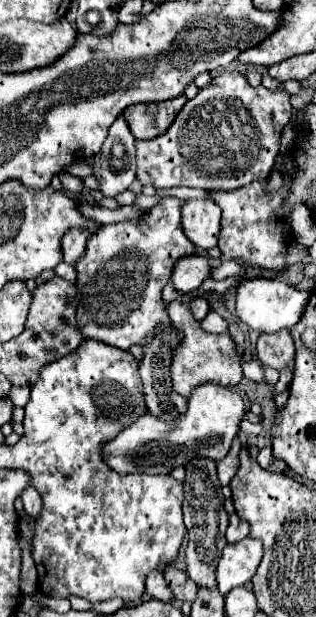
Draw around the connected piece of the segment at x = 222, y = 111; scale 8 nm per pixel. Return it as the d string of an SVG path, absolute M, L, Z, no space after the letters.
M223 72L219 76L215 76L211 80L209 86L201 88L199 94L193 98L193 100L187 100L187 104L183 106L183 110L177 114L175 122L169 126L169 130L153 140L137 140L135 142L135 148L137 148L137 180L147 186L155 186L155 188L165 188L165 186L191 186L191 188L201 188L201 190L237 190L237 188L243 188L251 182L265 182L275 166L275 160L277 160L277 154L279 154L279 136L281 136L281 130L283 126L287 126L293 118L293 106L289 102L289 94L283 92L283 90L267 90L265 86L257 86L253 88L243 74L239 72Z

